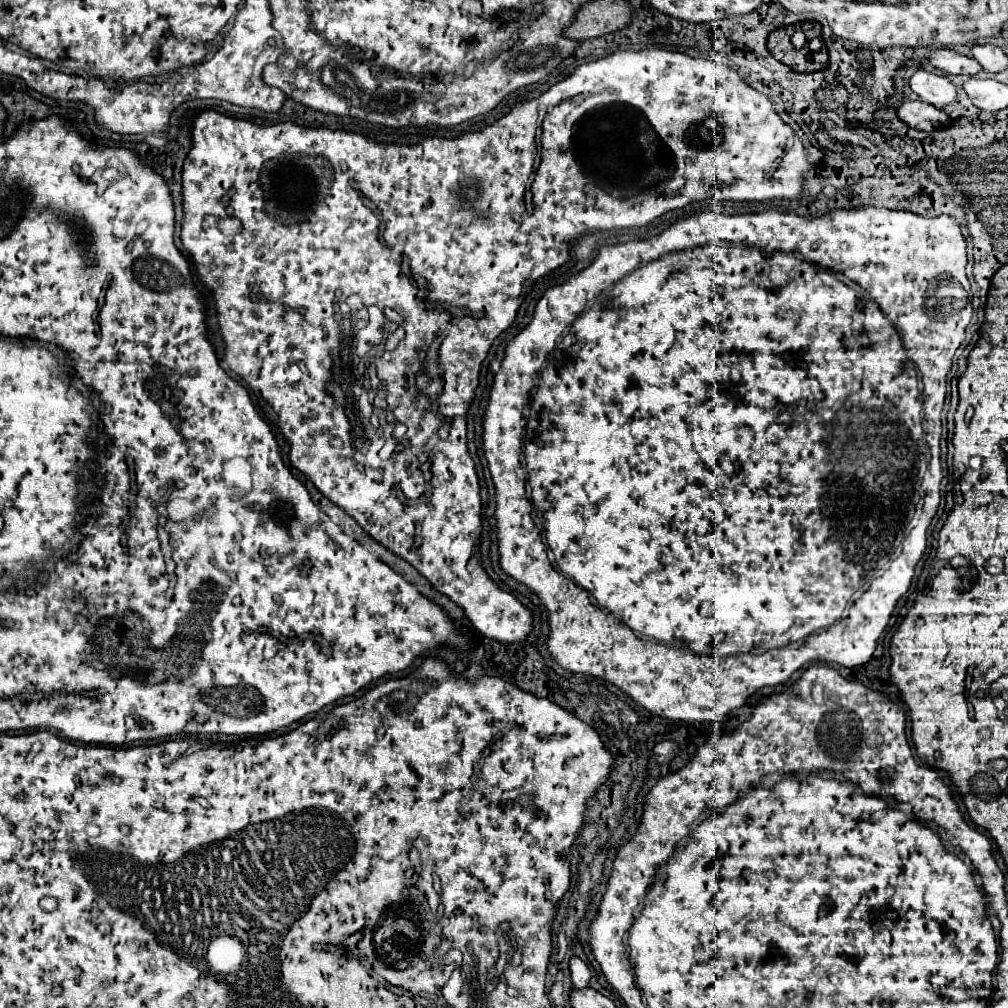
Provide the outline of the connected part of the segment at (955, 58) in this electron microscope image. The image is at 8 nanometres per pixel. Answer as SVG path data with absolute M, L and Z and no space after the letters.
M934 49L934 51L930 51L928 61L932 67L936 67L948 75L970 75L972 77L982 69L974 59L960 55L952 49Z

